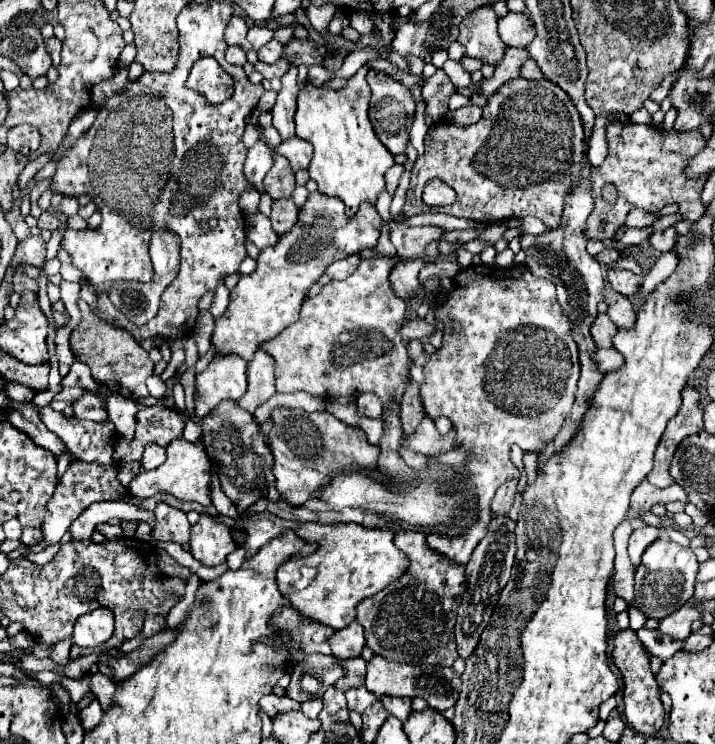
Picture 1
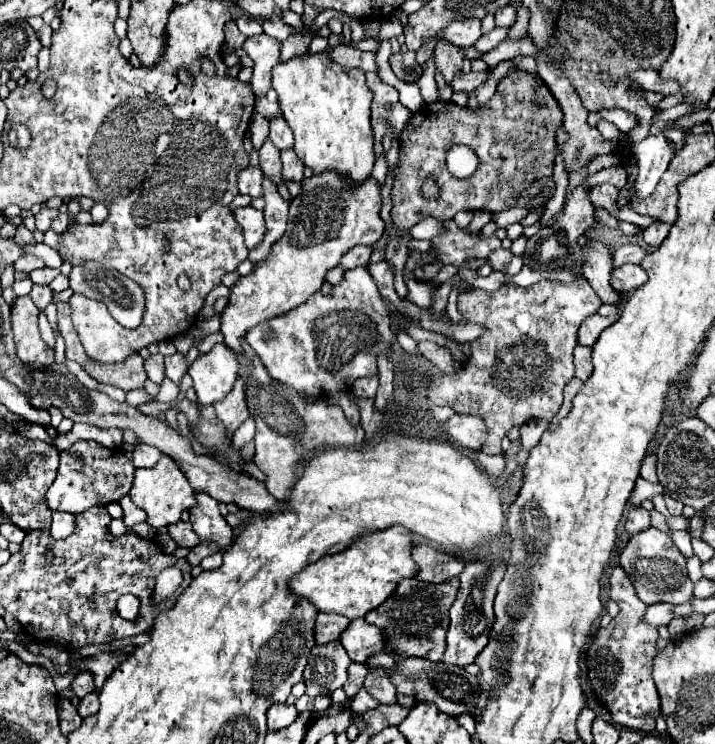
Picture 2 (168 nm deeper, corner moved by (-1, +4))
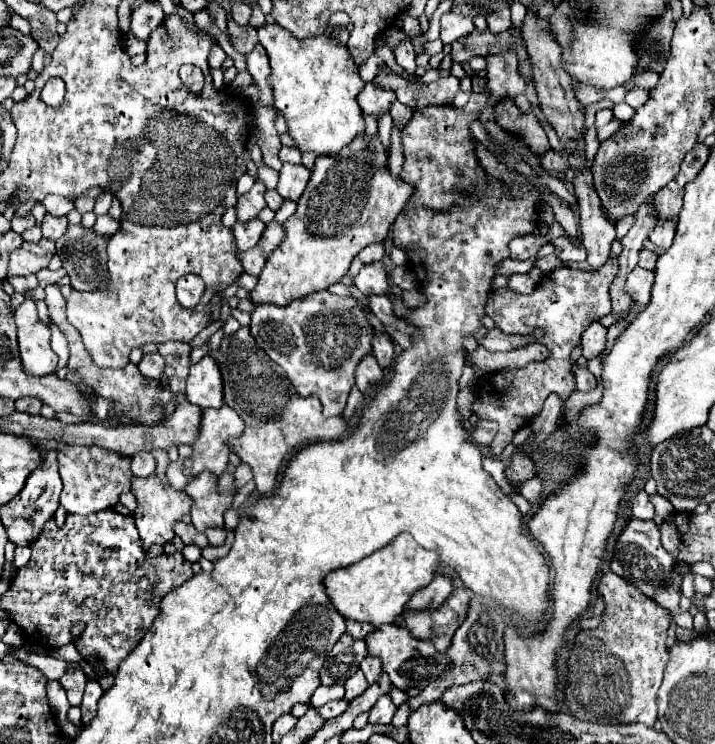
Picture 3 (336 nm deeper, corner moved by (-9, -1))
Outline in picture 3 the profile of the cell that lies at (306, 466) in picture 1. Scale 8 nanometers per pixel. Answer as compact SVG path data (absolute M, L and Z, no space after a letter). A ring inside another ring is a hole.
M239 328L233 336L225 336L221 348L211 354L223 372L223 392L225 404L229 404L247 424L245 432L239 438L233 438L231 450L235 450L243 462L253 468L257 482L257 492L261 496L271 496L279 482L279 472L285 458L299 446L341 440L349 424L343 416L325 416L323 404L317 396L299 396L295 388L279 374L275 362L257 346L249 328Z

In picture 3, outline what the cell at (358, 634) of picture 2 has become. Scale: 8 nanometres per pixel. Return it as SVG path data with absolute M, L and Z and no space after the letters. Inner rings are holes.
M383 624L375 628L371 634L367 634L367 656L379 658L383 662L383 670L391 678L391 682L405 690L409 686L415 686L423 690L427 684L431 684L445 668L447 664L447 654L441 654L435 650L431 642L423 642L413 638L407 628L395 626L395 624Z

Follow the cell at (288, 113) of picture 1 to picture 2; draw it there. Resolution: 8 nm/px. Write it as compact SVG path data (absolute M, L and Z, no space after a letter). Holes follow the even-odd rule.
M281 117L279 119L273 119L271 121L271 133L269 133L269 139L273 141L273 145L277 149L291 149L293 147L293 137L291 137L291 129L287 129L287 125L283 125Z

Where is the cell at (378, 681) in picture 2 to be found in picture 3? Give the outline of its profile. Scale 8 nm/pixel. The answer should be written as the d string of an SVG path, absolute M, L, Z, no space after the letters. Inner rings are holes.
M367 656L359 666L361 666L361 670L363 670L363 674L365 674L365 678L367 678L369 684L375 684L379 680L379 674L383 674L379 658L369 658Z

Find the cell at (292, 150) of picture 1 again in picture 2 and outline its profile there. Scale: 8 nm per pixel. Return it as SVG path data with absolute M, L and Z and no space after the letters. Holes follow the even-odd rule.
M285 149L281 151L281 177L283 181L301 181L303 179L303 163L299 161L299 157L295 157L293 149Z

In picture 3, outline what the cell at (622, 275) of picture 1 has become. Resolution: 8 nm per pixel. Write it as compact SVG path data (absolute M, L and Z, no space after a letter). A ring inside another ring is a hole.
M635 266L631 270L631 274L627 274L625 290L637 306L647 306L647 302L651 298L651 286L653 286L653 272L651 270L643 270L643 268Z

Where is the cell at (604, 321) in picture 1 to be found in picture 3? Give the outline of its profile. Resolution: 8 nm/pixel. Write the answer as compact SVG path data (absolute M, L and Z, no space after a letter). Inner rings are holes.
M593 322L581 336L581 350L583 350L583 356L589 360L589 358L595 358L599 356L603 350L605 350L605 342L607 342L607 328L599 322Z

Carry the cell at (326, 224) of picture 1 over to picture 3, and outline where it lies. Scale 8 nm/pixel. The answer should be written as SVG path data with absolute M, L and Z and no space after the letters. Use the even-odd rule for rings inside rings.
M357 136L351 146L335 156L319 156L311 180L297 200L297 212L285 222L285 238L269 256L257 286L251 290L251 304L287 306L295 298L327 290L349 270L353 258L369 244L383 242L391 224L405 208L413 188L391 176L387 150L379 136Z

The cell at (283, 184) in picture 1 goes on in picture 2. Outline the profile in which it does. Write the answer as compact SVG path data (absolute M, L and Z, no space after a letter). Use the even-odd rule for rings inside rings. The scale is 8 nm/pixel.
M265 139L263 147L259 149L259 165L263 169L263 173L273 179L275 183L281 183L279 179L279 173L281 173L281 161L279 161L279 149L269 141Z

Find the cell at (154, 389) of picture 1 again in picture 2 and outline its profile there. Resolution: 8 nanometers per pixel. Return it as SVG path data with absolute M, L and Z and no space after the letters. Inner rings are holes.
M155 353L155 355L151 355L151 357L145 359L145 373L155 383L161 383L163 381L165 367L163 367L163 355L161 353Z

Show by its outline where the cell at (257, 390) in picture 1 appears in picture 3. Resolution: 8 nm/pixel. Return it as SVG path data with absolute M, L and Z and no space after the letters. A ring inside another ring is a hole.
M227 404L219 410L207 408L201 420L201 434L193 442L193 474L209 470L221 474L227 468L231 448L227 446L229 438L237 438L243 432L245 422L231 410Z

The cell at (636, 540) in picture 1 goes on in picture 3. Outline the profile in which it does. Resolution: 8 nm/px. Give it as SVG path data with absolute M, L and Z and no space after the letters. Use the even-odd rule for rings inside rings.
M641 490L635 498L633 498L633 516L639 520L653 520L655 512L653 512L653 504L649 502L649 496L645 494L645 490Z

